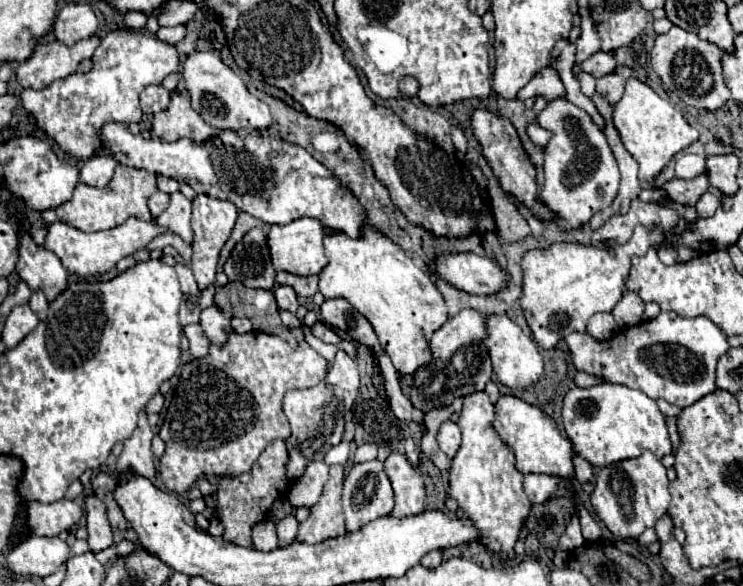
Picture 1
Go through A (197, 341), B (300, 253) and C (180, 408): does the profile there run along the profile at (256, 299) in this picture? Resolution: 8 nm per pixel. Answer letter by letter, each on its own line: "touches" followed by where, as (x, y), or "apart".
A: apart
B: apart
C: touches (272, 334)

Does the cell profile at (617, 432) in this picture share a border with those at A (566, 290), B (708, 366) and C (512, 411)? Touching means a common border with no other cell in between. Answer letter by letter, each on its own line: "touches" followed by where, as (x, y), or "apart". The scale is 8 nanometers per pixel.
A: apart
B: touches (633, 388)
C: touches (572, 443)

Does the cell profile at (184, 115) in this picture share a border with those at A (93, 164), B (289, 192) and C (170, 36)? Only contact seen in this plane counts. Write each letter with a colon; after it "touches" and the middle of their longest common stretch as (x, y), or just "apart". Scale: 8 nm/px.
A: apart
B: touches (186, 137)
C: apart

